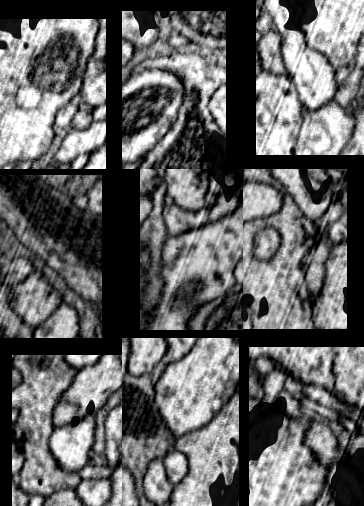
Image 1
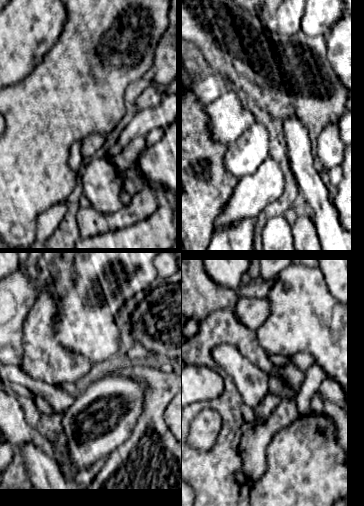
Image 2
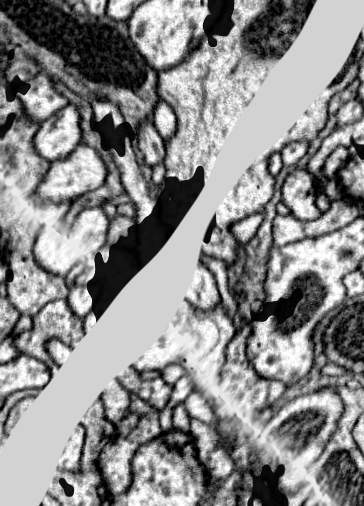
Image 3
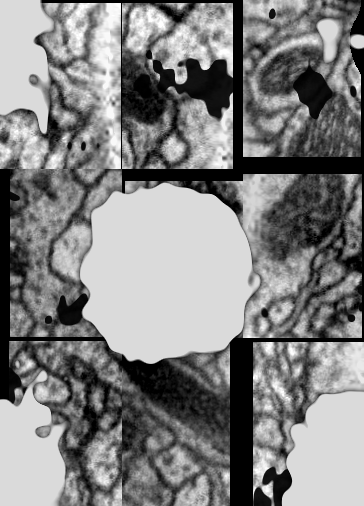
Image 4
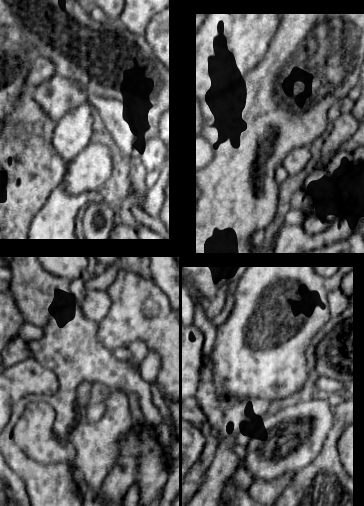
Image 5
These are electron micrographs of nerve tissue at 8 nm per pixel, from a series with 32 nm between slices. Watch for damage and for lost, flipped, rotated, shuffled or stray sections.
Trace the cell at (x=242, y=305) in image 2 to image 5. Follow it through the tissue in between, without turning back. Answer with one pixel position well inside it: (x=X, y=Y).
(x=96, y=304)

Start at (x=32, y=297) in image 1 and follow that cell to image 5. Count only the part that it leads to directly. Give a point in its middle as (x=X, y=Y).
(x=58, y=96)

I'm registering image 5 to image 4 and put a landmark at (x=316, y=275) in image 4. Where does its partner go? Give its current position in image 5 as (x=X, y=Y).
(x=331, y=125)

